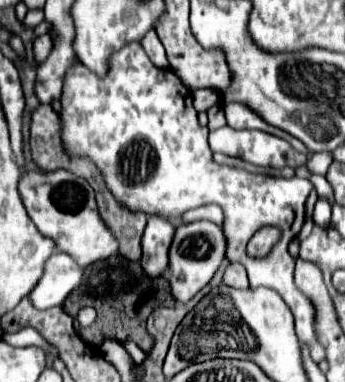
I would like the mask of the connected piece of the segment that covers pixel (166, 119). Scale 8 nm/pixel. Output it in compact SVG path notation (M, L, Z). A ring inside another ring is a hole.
M137 41L125 45L121 51L117 51L111 57L111 71L105 79L97 79L95 73L91 73L83 63L75 65L67 77L61 97L61 121L63 121L63 143L69 153L77 153L83 157L89 157L101 171L107 187L111 193L121 201L125 207L133 211L143 211L147 215L163 215L169 217L173 223L177 217L181 217L185 211L217 203L225 211L225 223L223 231L227 237L227 259L231 263L241 263L247 269L249 283L253 289L257 287L269 287L277 291L285 303L289 305L293 317L295 317L295 331L301 343L305 343L311 351L311 359L315 363L321 363L327 359L325 347L321 345L317 331L315 331L315 307L311 299L301 293L295 285L295 259L289 255L287 247L293 241L293 225L297 223L297 233L303 227L305 221L305 199L309 197L313 185L309 179L283 179L283 177L269 177L259 173L249 173L241 167L229 167L219 165L213 161L213 153L207 145L207 127L201 127L197 119L197 111L193 107L191 91L181 85L181 79L171 69L157 69L141 45ZM263 225L277 225L283 229L281 241L273 247L273 251L265 259L249 259L245 255L245 245L253 237L253 233Z

